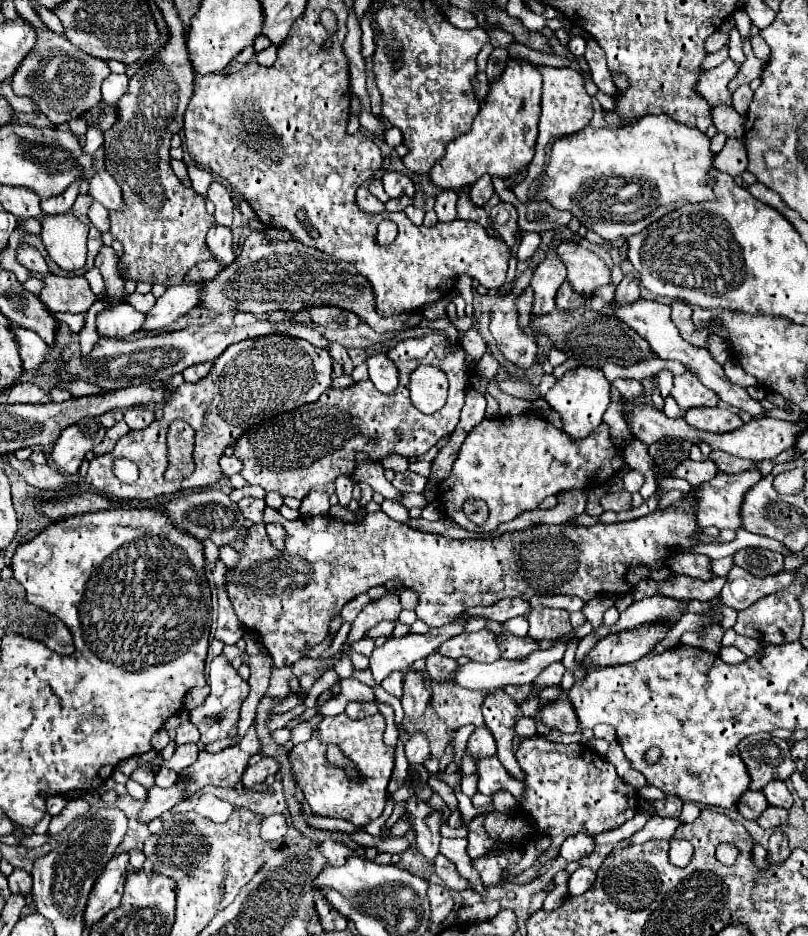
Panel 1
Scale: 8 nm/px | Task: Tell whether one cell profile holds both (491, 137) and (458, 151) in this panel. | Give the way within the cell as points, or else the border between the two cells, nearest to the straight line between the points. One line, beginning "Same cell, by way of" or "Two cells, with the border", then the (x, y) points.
Same cell, by way of (467, 150)

